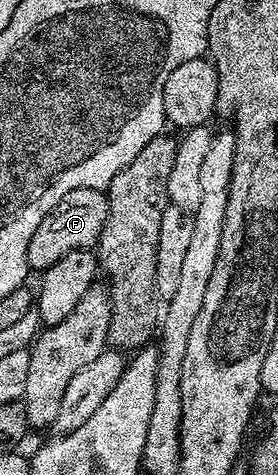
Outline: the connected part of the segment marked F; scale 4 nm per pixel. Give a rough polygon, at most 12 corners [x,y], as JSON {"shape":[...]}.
{"shape":[[100,189],[68,193],[39,223],[30,270],[92,250],[107,223]]}

